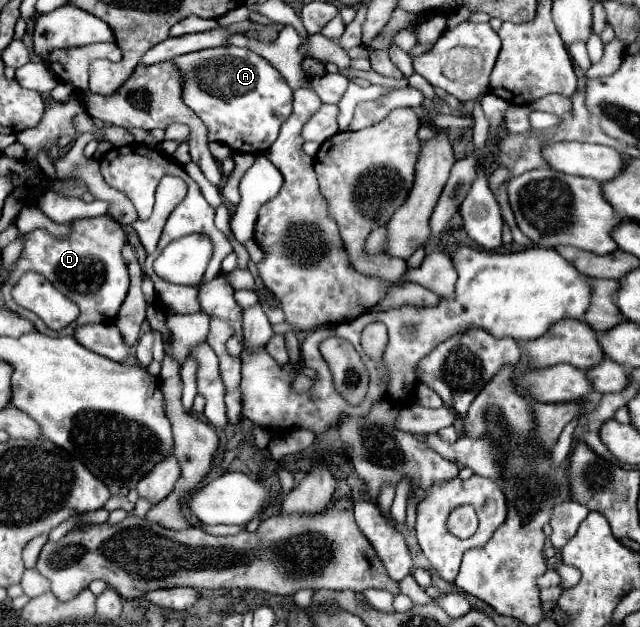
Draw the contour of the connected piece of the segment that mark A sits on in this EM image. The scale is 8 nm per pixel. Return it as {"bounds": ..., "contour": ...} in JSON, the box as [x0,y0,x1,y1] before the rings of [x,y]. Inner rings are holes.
{"bounds":[172,47,292,153],"contour":[[[216,47],[202,49],[196,53],[186,53],[174,57],[172,63],[182,75],[182,101],[188,105],[208,129],[208,141],[218,141],[228,145],[236,153],[264,153],[278,137],[280,125],[292,113],[292,89],[286,79],[260,55],[242,47]]]}

